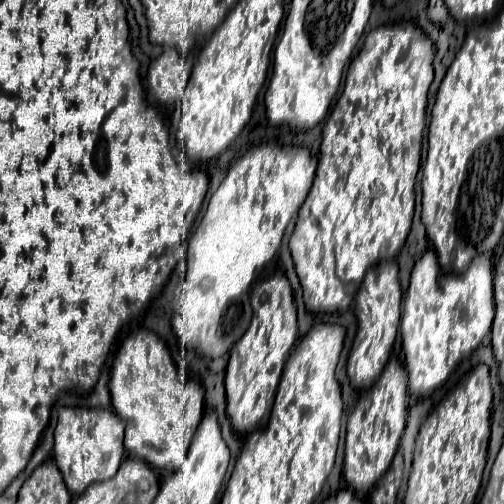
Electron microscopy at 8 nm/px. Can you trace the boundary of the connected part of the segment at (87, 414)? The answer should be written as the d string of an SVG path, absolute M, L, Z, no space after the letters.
M60 408L60 420L58 420L58 426L56 426L56 432L54 432L54 438L56 438L56 442L54 442L54 460L60 468L64 484L68 486L72 496L80 496L92 482L110 480L118 472L118 466L124 458L124 446L120 444L122 436L124 436L124 422L110 410L104 410L104 408L92 408L92 410L86 410L86 408Z

